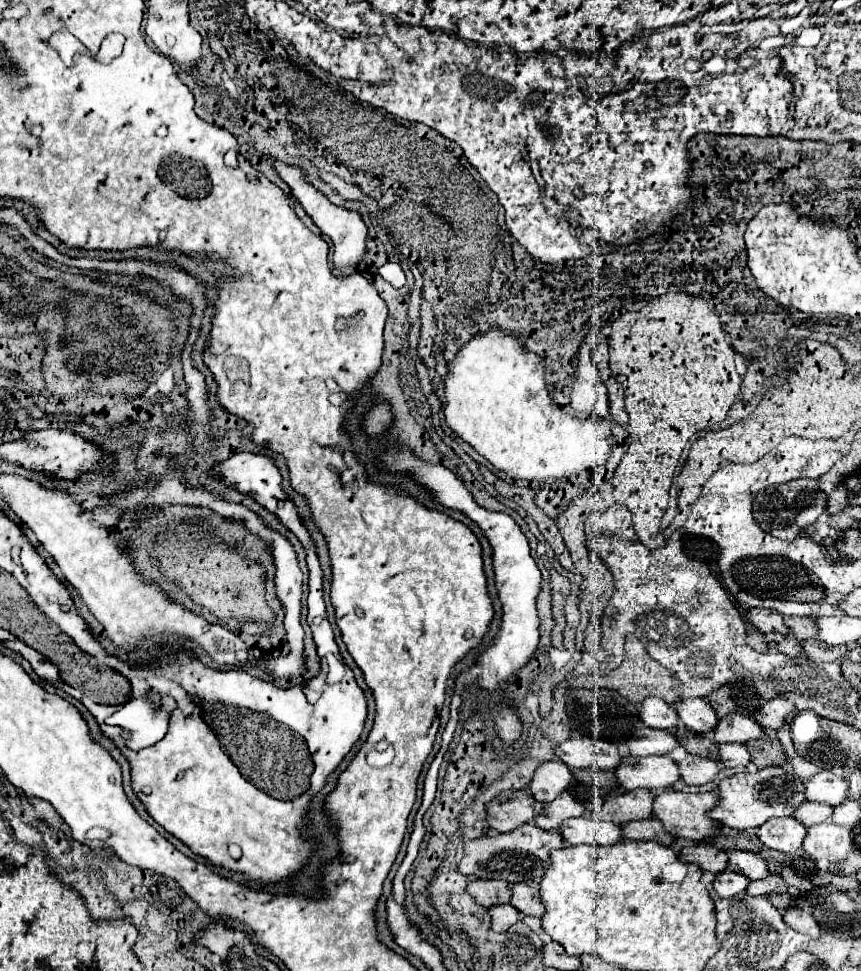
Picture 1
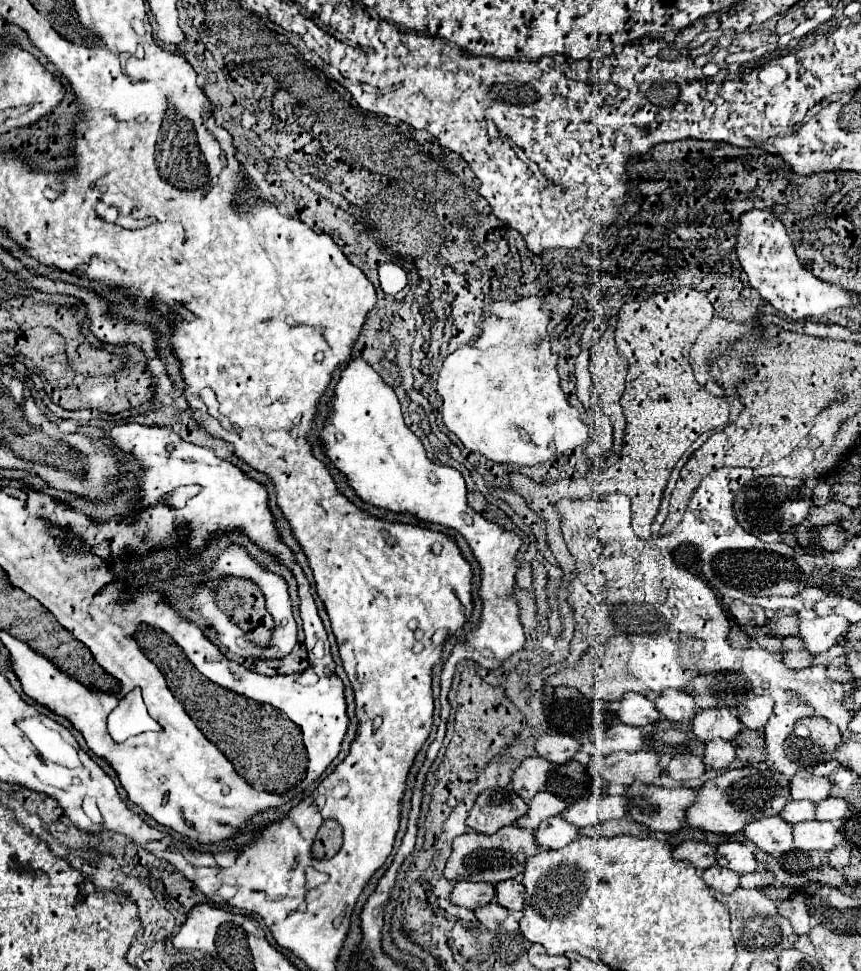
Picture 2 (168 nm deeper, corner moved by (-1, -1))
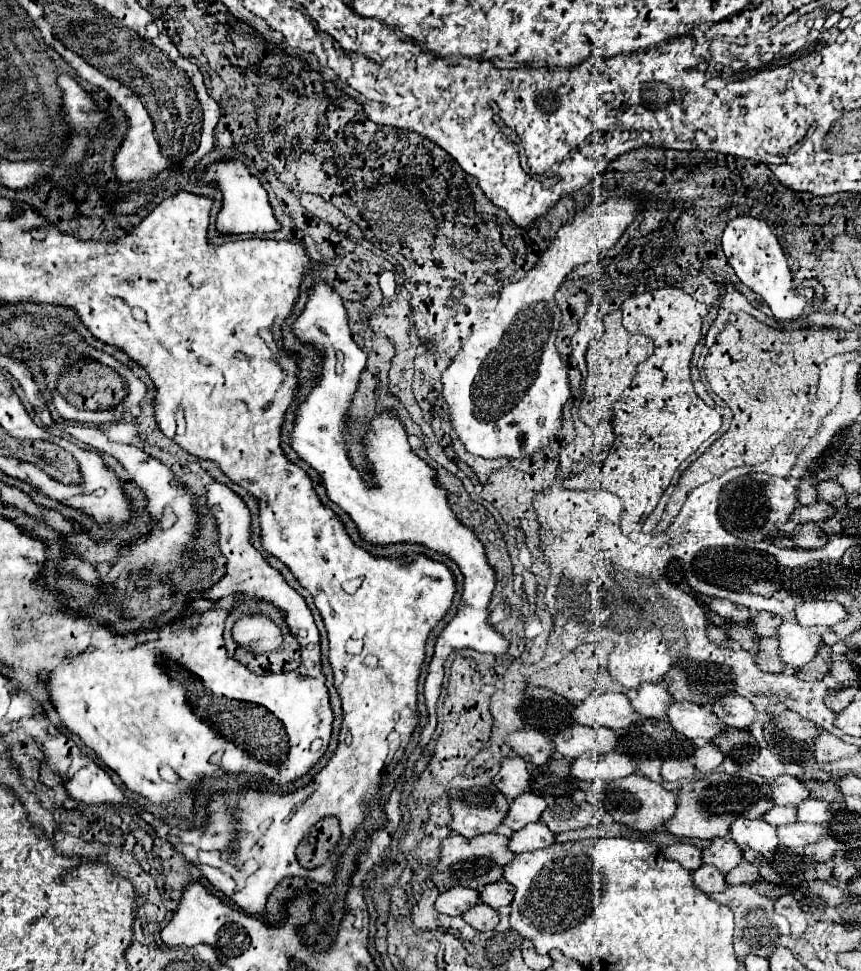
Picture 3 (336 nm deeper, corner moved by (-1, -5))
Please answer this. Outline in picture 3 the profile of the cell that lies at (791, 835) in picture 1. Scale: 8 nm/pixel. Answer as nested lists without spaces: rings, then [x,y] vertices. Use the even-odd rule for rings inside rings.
[[[737,818],[731,826],[731,838],[741,850],[755,850],[763,856],[771,856],[779,846],[777,828],[765,820]]]

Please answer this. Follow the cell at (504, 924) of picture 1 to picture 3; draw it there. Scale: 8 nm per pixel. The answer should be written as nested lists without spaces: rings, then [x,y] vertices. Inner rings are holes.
[[[481,902],[473,910],[465,912],[463,914],[463,920],[469,926],[477,928],[477,930],[493,930],[499,924],[499,914],[491,906],[487,906],[487,904]]]

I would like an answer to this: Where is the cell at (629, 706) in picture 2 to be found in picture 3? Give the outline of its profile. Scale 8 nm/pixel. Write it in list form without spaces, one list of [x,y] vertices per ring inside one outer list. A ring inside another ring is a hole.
[[[591,694],[573,710],[573,718],[585,726],[605,726],[613,730],[629,728],[637,714],[625,694]]]

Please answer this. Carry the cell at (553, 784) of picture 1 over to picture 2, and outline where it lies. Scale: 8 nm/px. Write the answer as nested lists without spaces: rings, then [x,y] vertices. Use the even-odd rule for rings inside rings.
[[[541,756],[525,758],[525,762],[521,762],[521,764],[513,770],[513,776],[511,776],[513,790],[515,790],[525,802],[529,802],[539,790],[545,788],[549,770],[551,770],[551,764],[549,764],[545,758],[541,758]]]

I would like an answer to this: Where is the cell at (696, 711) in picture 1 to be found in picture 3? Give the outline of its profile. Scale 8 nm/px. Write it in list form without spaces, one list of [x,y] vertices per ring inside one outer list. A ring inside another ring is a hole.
[[[645,684],[631,696],[633,708],[651,720],[665,720],[669,706],[675,702],[663,684]]]

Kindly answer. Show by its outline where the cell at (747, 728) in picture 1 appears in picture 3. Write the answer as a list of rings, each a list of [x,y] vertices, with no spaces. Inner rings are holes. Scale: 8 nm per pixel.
[[[675,702],[669,708],[667,718],[679,734],[691,740],[703,738],[711,742],[721,732],[721,726],[717,724],[717,716],[709,706],[699,706],[693,702]]]

